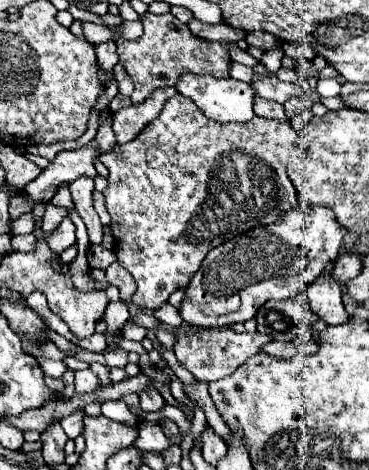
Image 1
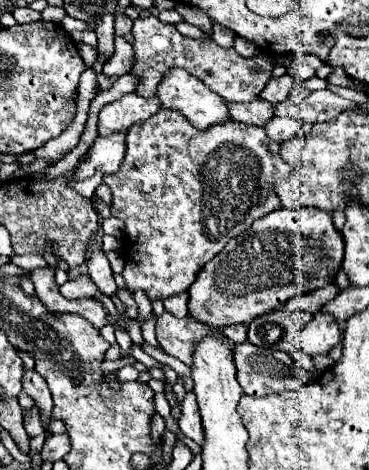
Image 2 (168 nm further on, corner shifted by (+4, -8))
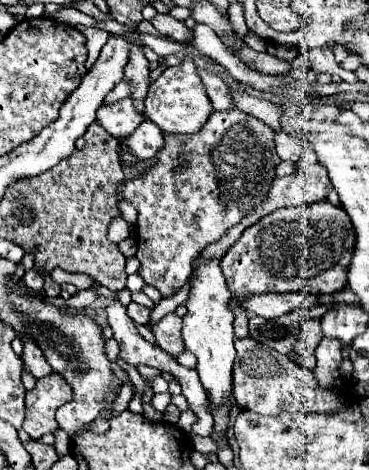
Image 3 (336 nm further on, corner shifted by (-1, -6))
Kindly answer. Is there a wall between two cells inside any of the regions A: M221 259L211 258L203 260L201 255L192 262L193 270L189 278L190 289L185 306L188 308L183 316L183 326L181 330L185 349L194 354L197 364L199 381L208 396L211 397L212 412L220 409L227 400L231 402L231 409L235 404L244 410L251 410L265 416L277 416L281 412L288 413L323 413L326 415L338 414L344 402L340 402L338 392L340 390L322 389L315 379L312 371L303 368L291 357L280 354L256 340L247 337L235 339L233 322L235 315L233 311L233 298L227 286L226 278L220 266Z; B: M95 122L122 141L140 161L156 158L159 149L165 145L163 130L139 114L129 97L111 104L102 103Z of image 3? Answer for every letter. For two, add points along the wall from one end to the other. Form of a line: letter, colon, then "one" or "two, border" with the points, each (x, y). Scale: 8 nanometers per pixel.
A: two, border (235, 339), (233, 341), (235, 357), (232, 365), (232, 396), (236, 403)
B: two, border (144, 118), (134, 129), (119, 139)

